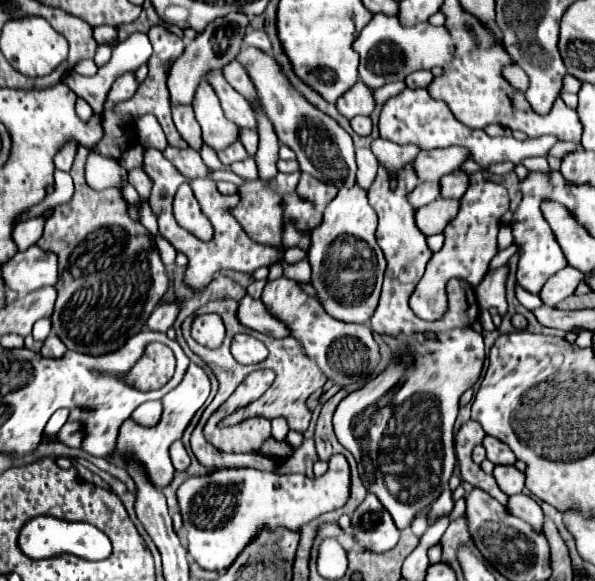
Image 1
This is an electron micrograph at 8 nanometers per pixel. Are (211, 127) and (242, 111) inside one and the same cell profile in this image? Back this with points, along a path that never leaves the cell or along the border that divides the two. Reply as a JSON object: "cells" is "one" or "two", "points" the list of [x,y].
{"cells":"two","points":[[205,79],[216,91],[220,99],[221,109],[224,111],[226,118],[234,122],[239,129]]}

